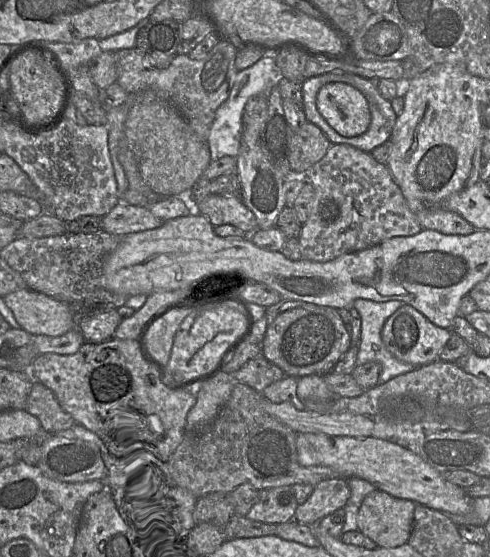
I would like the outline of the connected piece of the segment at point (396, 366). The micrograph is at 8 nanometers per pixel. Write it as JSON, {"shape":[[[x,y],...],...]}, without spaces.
{"shape":[[[362,298],[356,299],[352,306],[361,316],[361,336],[358,344],[356,365],[377,362],[381,365],[378,384],[413,371],[417,367],[397,360],[385,347],[381,331],[386,320],[402,305],[402,301],[374,302]]]}

